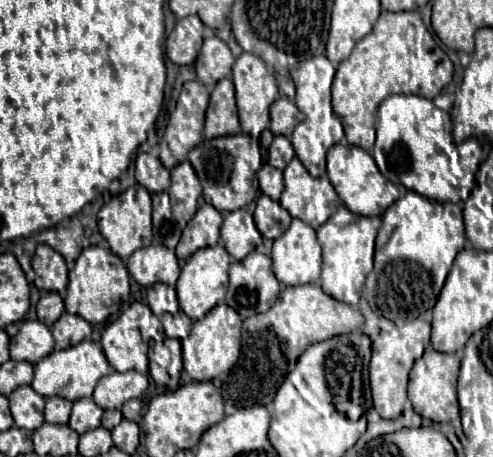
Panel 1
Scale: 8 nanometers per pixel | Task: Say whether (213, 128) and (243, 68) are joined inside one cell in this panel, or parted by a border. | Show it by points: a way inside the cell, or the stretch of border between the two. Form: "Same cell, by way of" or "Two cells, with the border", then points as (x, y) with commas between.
Two cells, with the border (231, 78), (235, 87), (237, 112), (240, 120), (242, 134)

